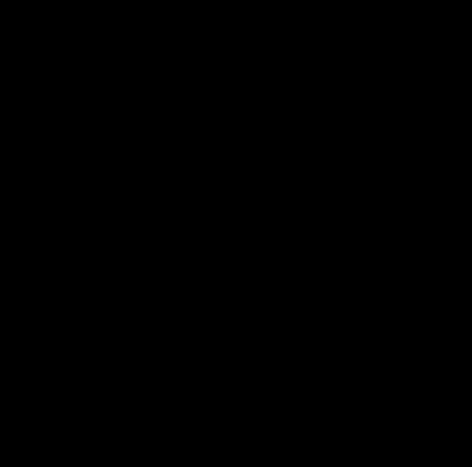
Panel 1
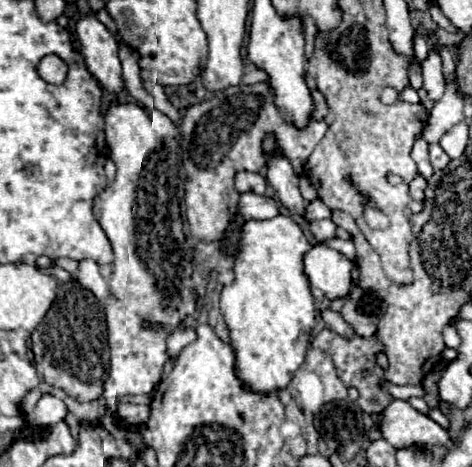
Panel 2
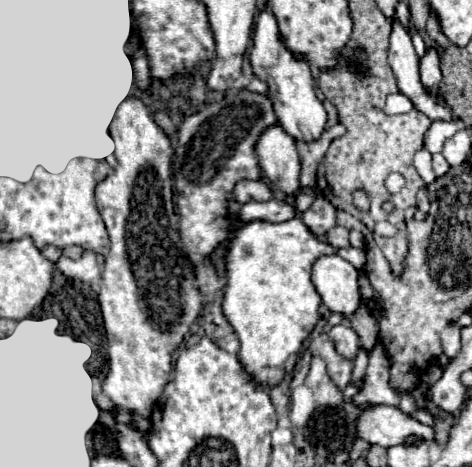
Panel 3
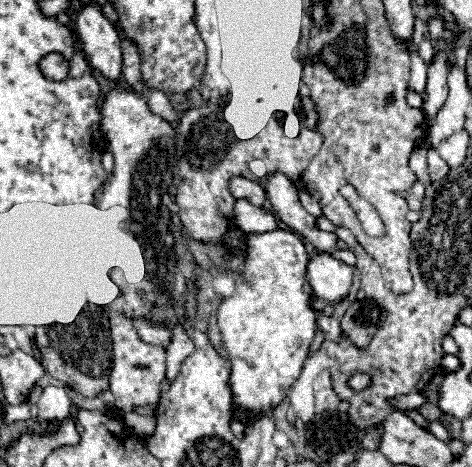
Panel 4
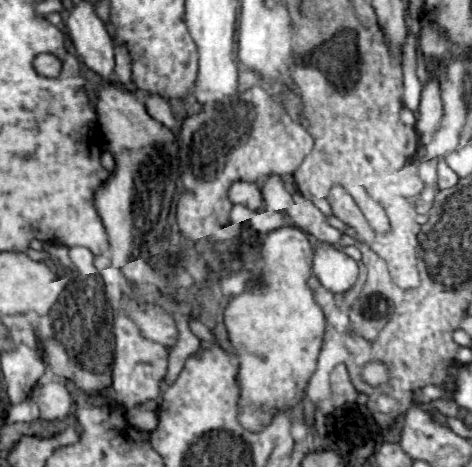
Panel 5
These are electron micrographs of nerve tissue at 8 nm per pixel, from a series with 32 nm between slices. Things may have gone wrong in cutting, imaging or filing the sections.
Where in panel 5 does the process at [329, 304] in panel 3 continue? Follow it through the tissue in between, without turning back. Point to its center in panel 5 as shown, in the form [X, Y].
[338, 272]

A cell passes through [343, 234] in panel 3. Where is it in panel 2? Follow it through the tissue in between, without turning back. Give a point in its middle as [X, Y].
[323, 230]

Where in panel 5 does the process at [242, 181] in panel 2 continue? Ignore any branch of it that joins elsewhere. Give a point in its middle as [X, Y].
[240, 192]

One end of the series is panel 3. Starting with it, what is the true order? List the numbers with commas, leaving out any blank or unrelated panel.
3, 2, 4, 5

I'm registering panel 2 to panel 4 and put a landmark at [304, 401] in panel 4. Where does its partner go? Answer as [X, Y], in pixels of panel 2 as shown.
[312, 389]

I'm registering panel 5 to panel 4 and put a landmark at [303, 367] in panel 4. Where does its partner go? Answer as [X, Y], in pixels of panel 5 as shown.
[317, 360]

